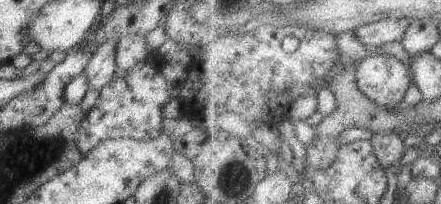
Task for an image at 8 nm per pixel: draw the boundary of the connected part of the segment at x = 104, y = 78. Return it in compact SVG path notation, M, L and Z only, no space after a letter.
M110 39L101 43L84 68L83 74L87 77L89 90L97 89L100 91L114 79L114 73L117 70L115 62L117 41Z

